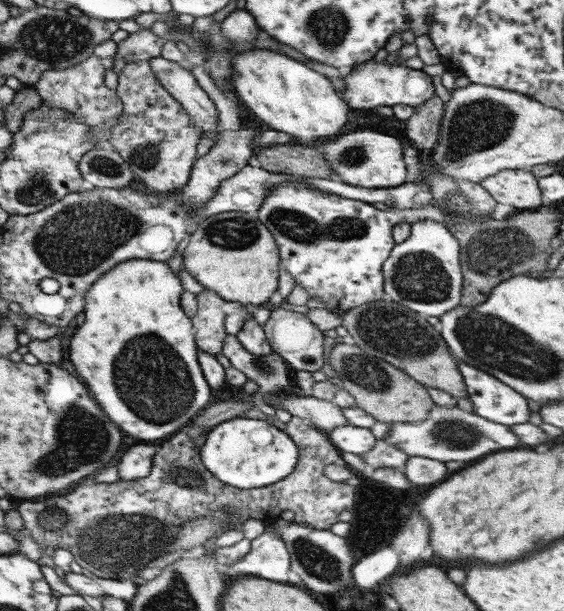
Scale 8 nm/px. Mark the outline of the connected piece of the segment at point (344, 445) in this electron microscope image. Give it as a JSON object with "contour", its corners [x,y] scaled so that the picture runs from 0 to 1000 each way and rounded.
{"contour":[[[619,694],[580,705],[585,720],[606,740],[642,745],[658,738],[668,728],[668,715],[658,709],[656,700],[633,699]]]}

